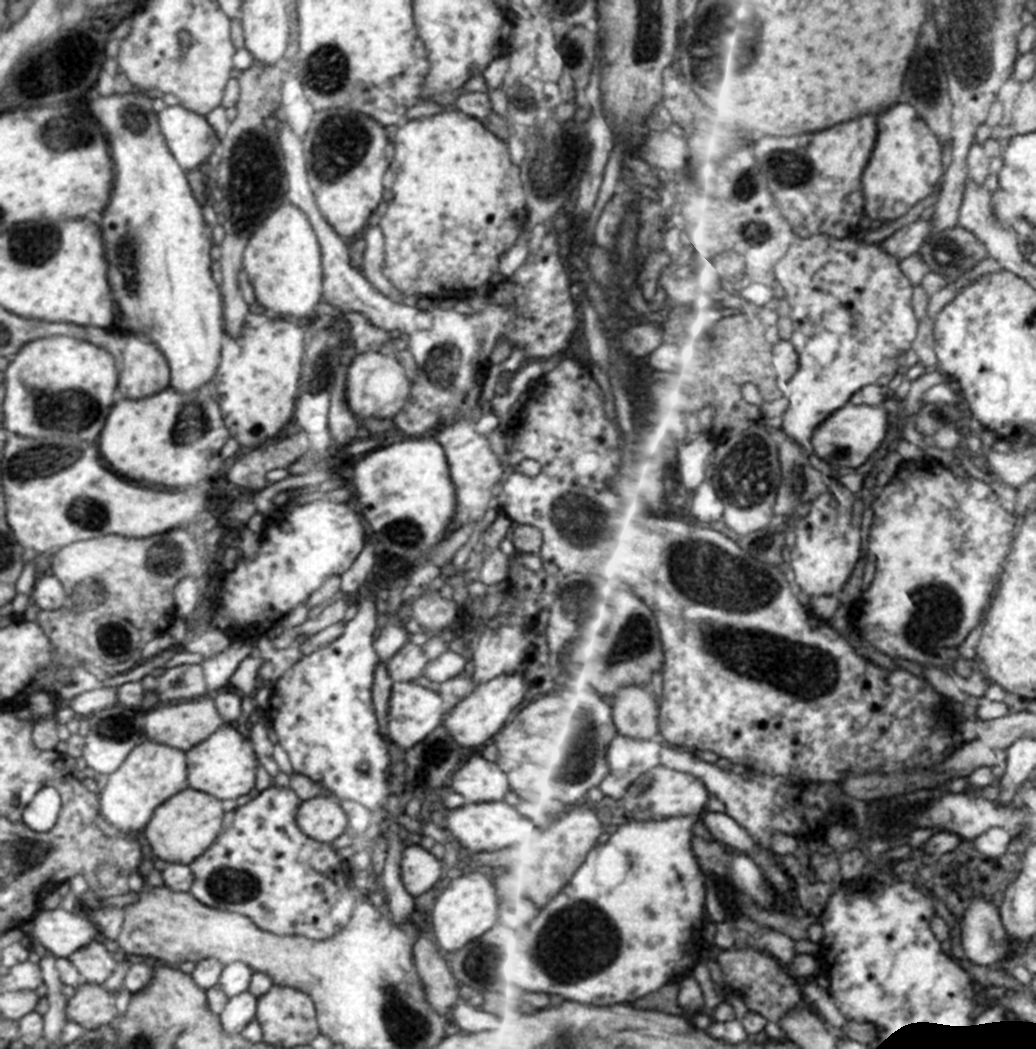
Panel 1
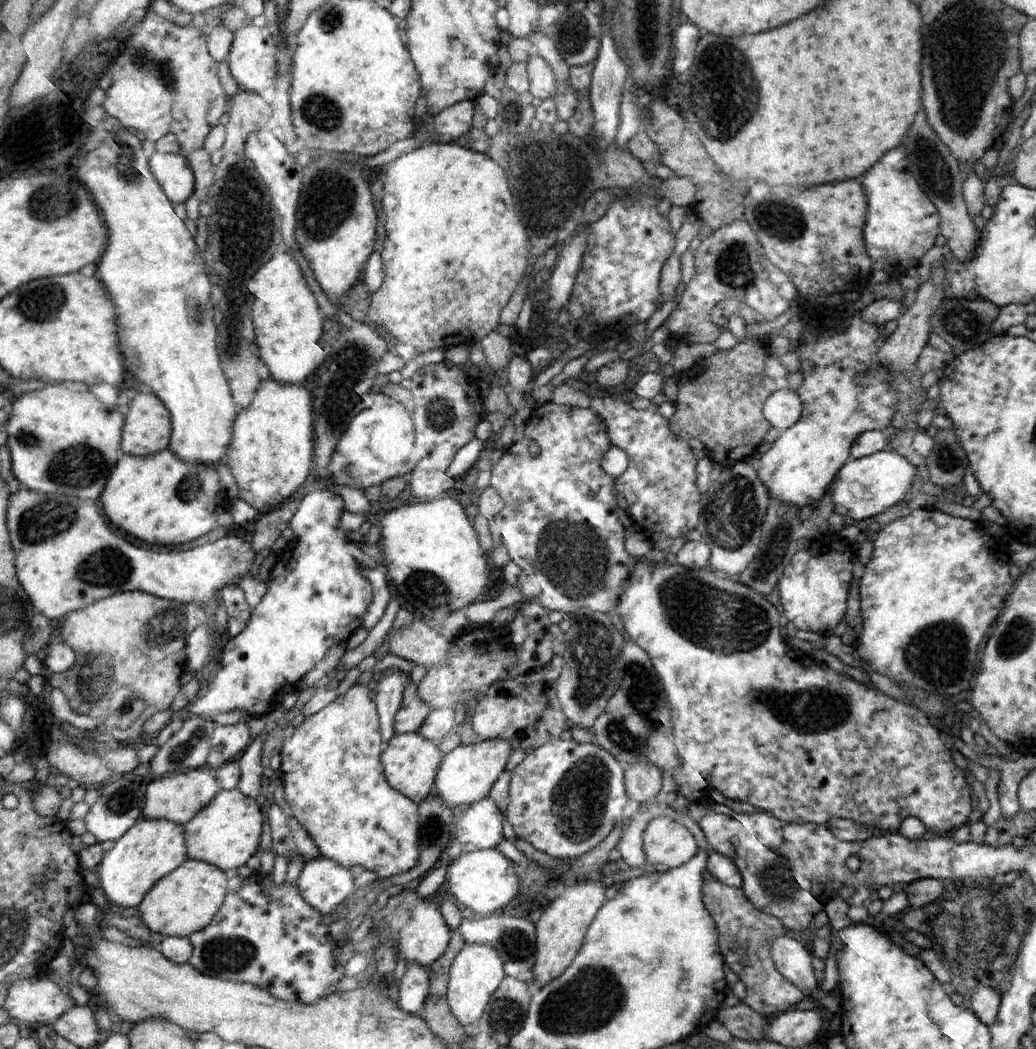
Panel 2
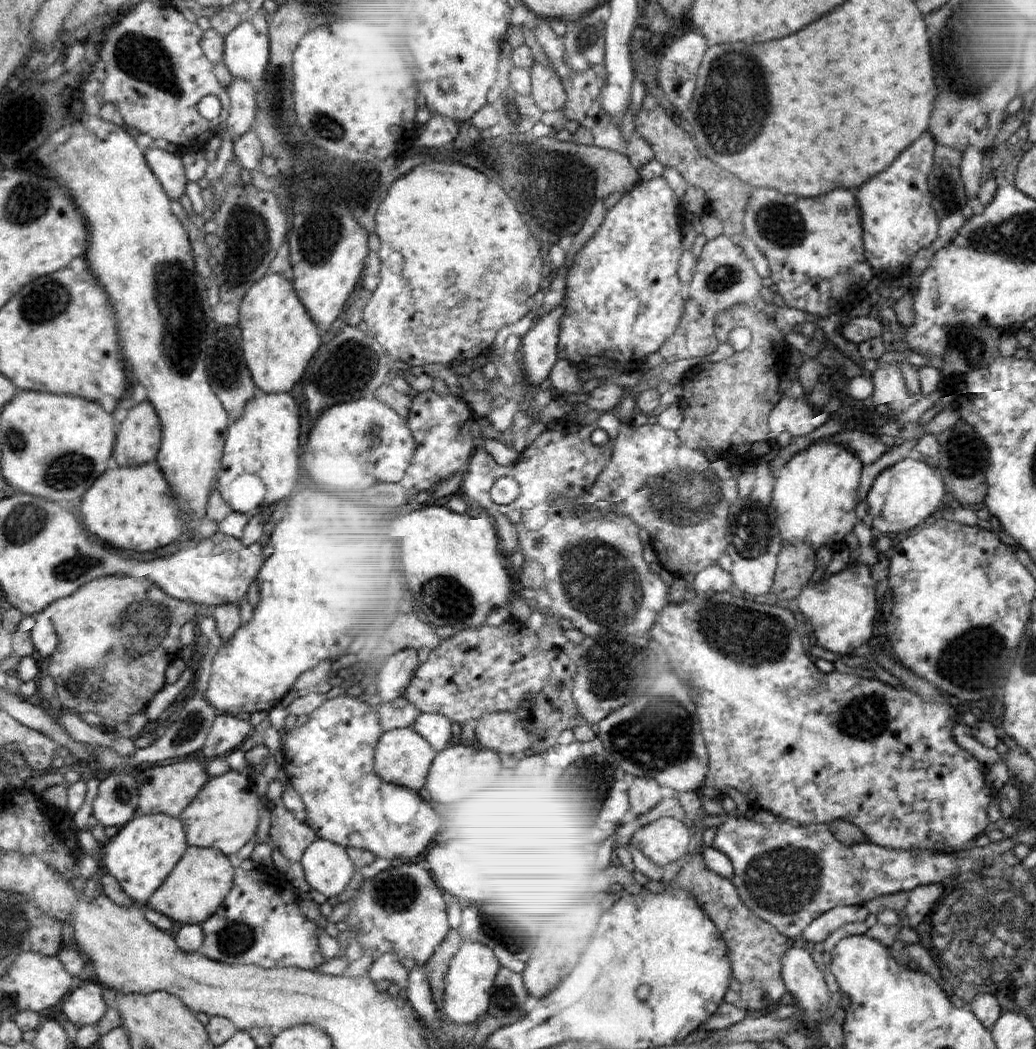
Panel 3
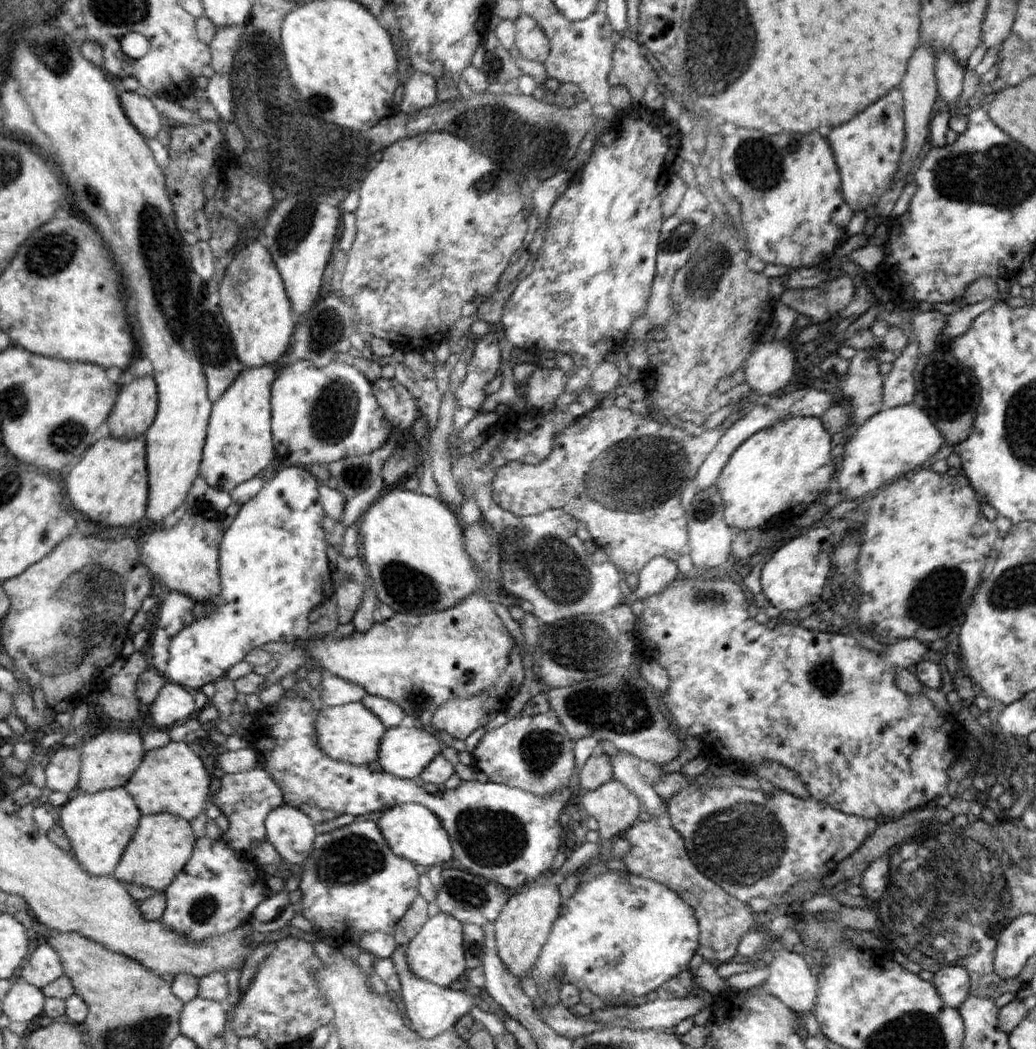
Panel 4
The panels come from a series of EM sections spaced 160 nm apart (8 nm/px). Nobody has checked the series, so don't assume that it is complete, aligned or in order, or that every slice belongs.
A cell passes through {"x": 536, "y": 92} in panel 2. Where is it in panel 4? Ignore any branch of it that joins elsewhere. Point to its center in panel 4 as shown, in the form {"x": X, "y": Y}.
{"x": 531, "y": 42}

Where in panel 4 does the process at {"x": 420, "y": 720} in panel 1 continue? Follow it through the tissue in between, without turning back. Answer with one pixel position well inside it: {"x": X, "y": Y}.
{"x": 349, "y": 733}

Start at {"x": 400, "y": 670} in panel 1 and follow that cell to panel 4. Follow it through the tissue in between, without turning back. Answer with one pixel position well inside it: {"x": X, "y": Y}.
{"x": 336, "y": 692}

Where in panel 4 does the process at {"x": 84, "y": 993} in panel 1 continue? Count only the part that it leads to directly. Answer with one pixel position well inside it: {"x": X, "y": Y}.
{"x": 60, "y": 1043}

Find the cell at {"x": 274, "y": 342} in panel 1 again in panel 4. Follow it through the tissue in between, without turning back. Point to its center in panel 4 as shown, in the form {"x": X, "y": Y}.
{"x": 240, "y": 442}

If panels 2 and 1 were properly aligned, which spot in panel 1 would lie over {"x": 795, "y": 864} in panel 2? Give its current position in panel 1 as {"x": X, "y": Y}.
{"x": 796, "y": 825}

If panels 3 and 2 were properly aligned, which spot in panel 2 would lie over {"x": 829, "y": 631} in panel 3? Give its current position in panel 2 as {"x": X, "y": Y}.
{"x": 807, "y": 619}

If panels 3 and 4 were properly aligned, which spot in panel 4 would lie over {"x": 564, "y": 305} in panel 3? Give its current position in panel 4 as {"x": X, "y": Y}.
{"x": 530, "y": 277}

